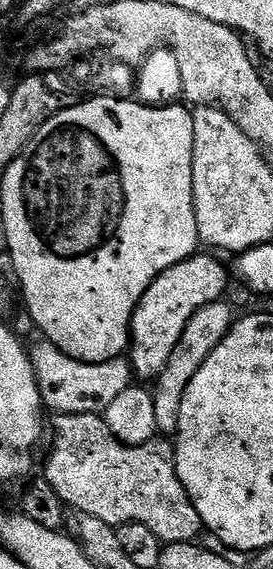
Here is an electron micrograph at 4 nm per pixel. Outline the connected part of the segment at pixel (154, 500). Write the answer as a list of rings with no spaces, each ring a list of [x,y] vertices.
[[[59,414],[53,420],[55,421],[54,439],[50,442],[50,455],[46,458],[46,474],[44,474],[44,478],[45,481],[52,484],[52,488],[56,488],[60,500],[66,503],[70,510],[88,512],[88,516],[97,516],[99,520],[104,520],[104,524],[115,528],[128,524],[129,522],[144,524],[144,528],[152,528],[152,532],[156,532],[156,536],[164,544],[171,542],[194,542],[203,533],[204,527],[200,520],[200,512],[196,512],[196,508],[192,504],[192,500],[188,496],[184,484],[180,484],[180,480],[178,479],[176,464],[174,463],[174,448],[169,441],[155,440],[143,446],[125,446],[123,442],[116,440],[116,436],[112,436],[105,417],[97,414]]]

